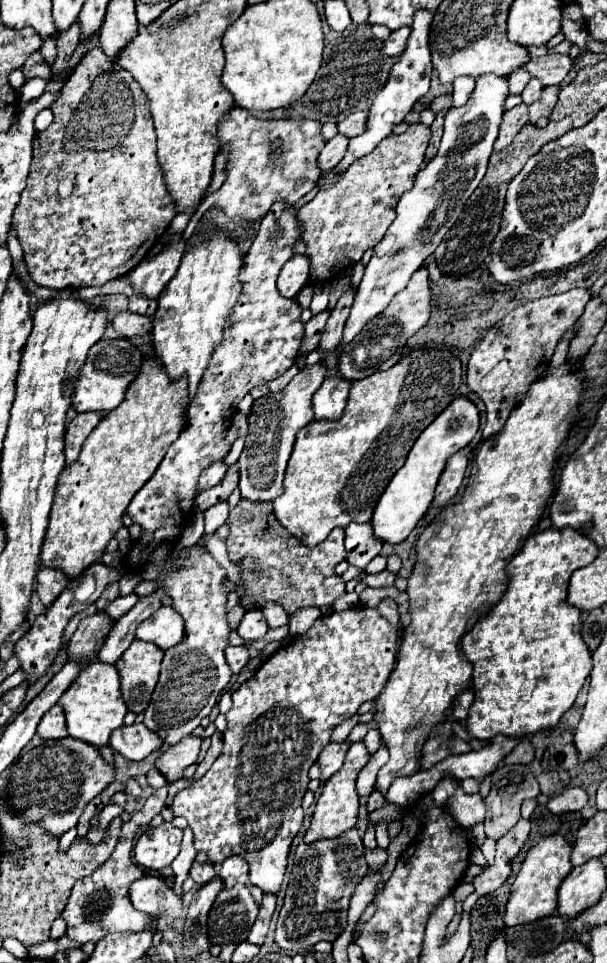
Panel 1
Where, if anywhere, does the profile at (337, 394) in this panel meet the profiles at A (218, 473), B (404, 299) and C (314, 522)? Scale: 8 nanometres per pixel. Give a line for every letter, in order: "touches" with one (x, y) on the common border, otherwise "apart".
A: apart
B: touches (345, 378)
C: touches (343, 408)

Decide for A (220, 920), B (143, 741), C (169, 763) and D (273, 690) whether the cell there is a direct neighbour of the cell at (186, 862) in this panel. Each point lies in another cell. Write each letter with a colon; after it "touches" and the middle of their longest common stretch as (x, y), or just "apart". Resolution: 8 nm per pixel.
A: apart
B: apart
C: apart
D: touches (193, 839)

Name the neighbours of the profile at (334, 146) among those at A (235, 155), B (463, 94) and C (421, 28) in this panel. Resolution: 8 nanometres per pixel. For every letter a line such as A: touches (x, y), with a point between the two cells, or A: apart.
A: touches (317, 158)
B: apart
C: touches (339, 160)

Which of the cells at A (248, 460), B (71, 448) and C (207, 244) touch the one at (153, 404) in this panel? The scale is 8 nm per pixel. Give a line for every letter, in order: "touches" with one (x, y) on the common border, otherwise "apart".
A: apart
B: touches (84, 441)
C: touches (163, 364)

